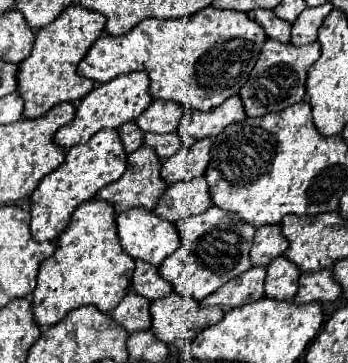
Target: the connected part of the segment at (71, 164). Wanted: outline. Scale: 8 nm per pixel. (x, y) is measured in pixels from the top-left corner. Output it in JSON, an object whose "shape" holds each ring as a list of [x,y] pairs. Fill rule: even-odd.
{"shape":[[[102,129],[88,143],[80,143],[80,145],[72,147],[66,153],[64,165],[60,165],[56,171],[48,173],[30,197],[30,201],[32,201],[32,205],[30,205],[32,237],[38,241],[58,239],[58,235],[68,227],[72,213],[76,211],[76,207],[80,203],[94,199],[94,195],[102,187],[118,181],[118,177],[124,175],[126,165],[128,165],[126,161],[128,161],[128,153],[124,151],[118,129]]]}

